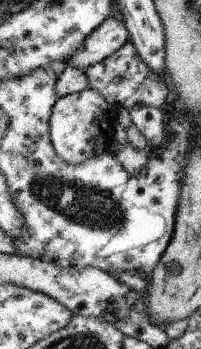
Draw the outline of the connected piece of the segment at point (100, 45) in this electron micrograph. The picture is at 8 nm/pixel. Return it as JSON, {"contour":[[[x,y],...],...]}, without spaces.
{"contour":[[[109,16],[84,38],[84,43],[66,60],[66,64],[86,69],[107,58],[129,40],[130,36],[124,22]]]}

